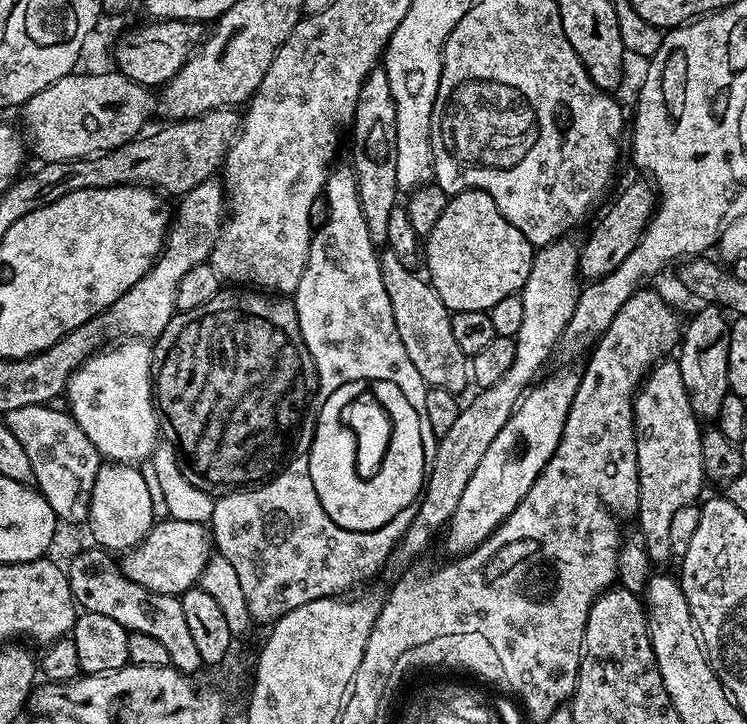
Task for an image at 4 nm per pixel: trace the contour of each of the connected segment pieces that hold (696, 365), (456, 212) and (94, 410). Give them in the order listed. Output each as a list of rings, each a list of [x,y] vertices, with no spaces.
[[[719,306],[701,308],[704,309],[688,326],[683,327],[682,339],[678,345],[678,363],[682,370],[682,386],[686,386],[686,394],[690,398],[690,406],[696,419],[701,422],[715,422],[722,410],[722,401],[729,394],[730,320],[725,309]]]
[[[468,188],[465,192],[449,195],[448,204],[440,211],[430,234],[422,244],[422,264],[433,290],[451,313],[462,310],[482,310],[487,312],[494,302],[517,295],[530,276],[530,266],[534,255],[534,245],[525,238],[522,230],[514,226],[498,210],[494,198],[480,188]]]
[[[140,338],[117,344],[117,348],[105,347],[104,354],[89,356],[68,377],[66,408],[101,457],[112,462],[147,461],[158,445],[158,413],[152,399],[152,348]]]

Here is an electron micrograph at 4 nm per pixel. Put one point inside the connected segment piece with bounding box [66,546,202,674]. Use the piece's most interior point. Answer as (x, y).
(97, 584)

